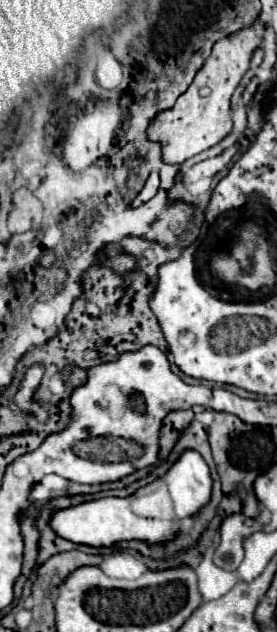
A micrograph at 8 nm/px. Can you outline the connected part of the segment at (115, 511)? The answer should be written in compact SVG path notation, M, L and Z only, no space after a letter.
M185 449L163 477L137 489L133 495L101 497L67 509L57 509L51 515L49 525L63 539L93 547L109 547L127 539L143 539L147 543L167 541L179 531L183 515L199 513L199 509L211 499L211 483L211 473L203 457L195 449Z

